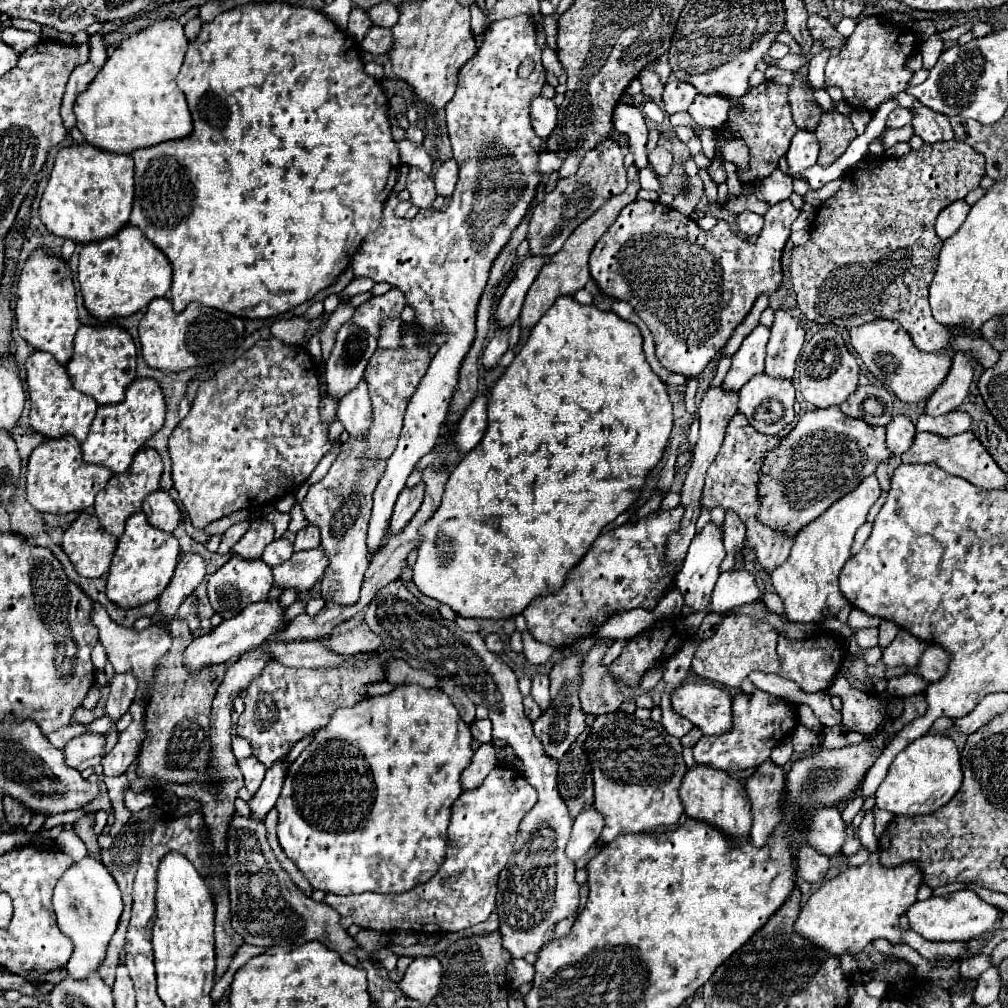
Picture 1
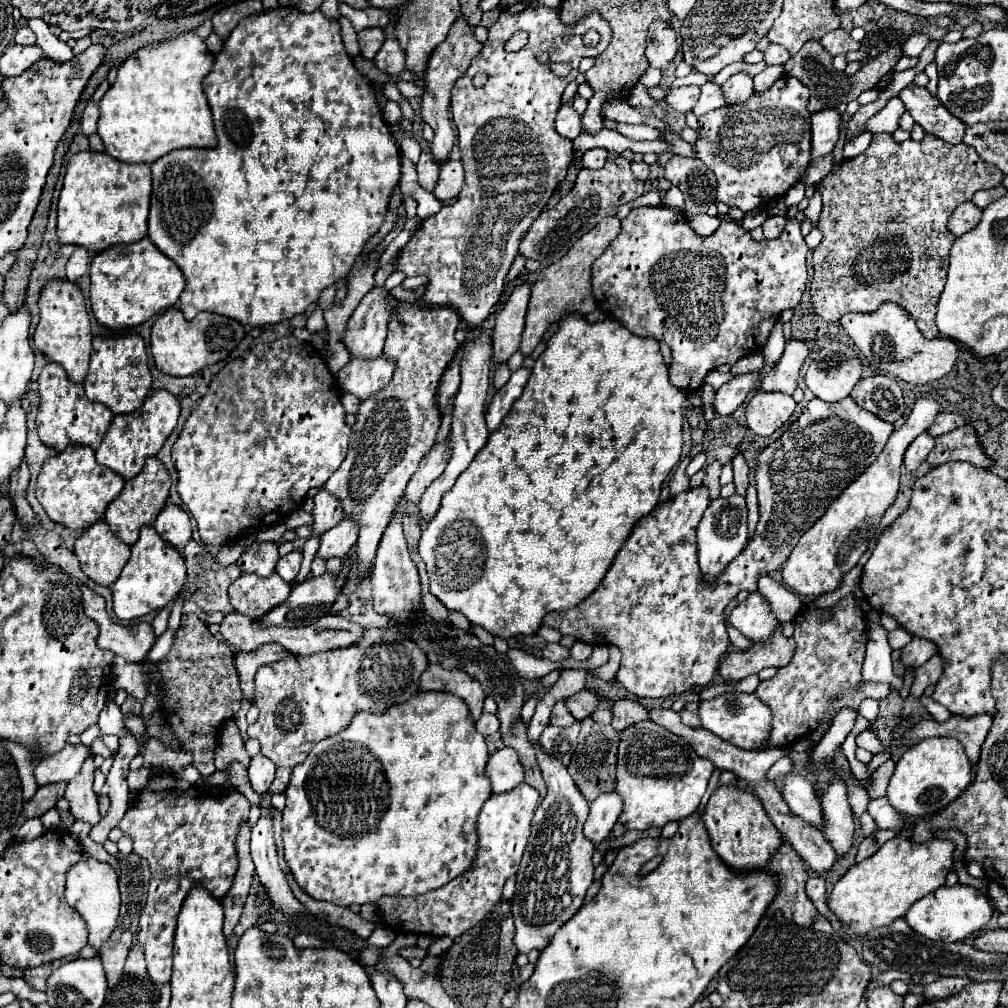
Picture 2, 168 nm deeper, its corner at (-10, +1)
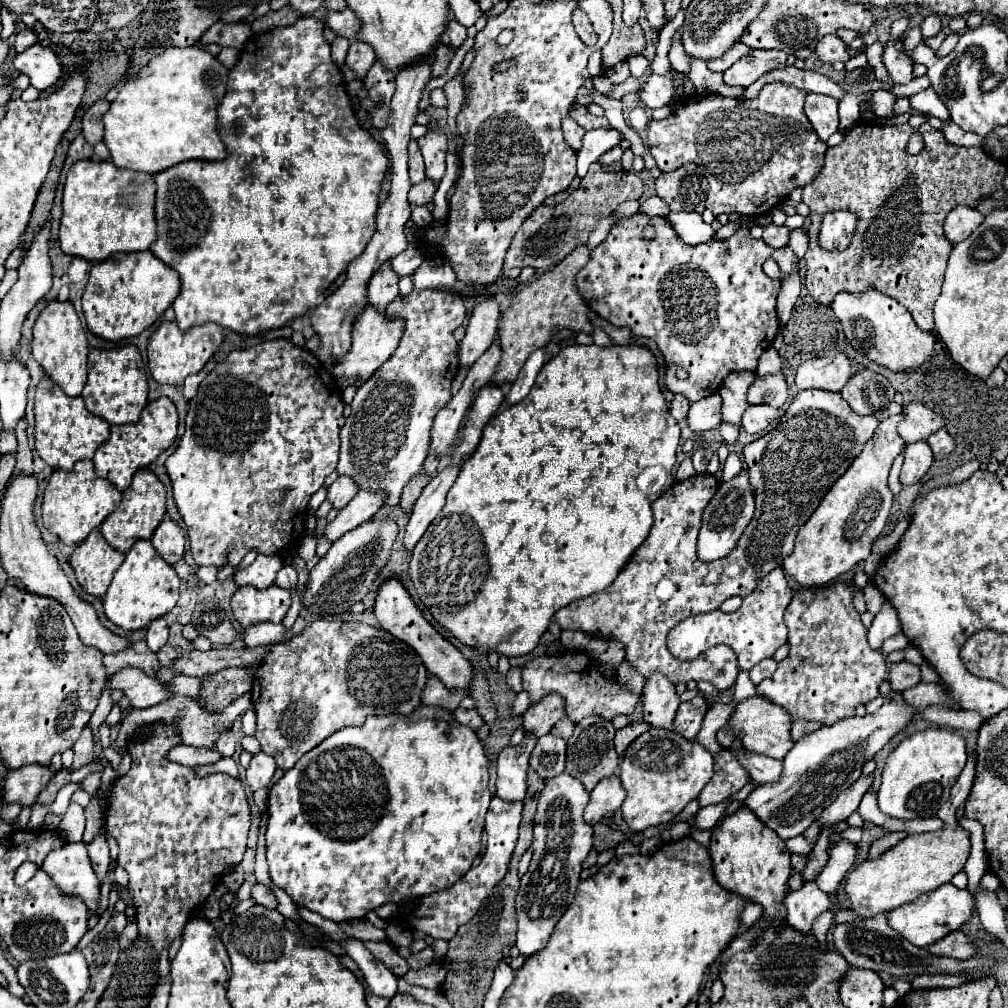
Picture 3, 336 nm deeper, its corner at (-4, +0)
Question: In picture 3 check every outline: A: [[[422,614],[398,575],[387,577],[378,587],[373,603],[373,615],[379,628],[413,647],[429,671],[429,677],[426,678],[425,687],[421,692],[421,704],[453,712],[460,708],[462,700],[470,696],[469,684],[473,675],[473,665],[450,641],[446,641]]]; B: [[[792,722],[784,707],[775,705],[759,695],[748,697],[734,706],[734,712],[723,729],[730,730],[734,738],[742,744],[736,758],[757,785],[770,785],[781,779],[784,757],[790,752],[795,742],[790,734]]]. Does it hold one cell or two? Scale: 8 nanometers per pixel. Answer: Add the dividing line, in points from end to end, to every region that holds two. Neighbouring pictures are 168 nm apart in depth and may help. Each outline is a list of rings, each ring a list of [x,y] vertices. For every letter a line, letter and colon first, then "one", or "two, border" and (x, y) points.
A: two, border (429, 674), (437, 676), (449, 688), (468, 688)
B: two, border (742, 748), (778, 758), (782, 761)

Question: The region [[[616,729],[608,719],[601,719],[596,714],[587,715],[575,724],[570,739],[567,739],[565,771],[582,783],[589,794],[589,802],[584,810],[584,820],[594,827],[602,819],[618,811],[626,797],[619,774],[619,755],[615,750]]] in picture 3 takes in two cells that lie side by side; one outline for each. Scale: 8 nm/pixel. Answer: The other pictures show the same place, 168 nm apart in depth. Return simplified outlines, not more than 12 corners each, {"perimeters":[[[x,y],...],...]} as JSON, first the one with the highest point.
{"perimeters":[[[587,715],[567,739],[565,771],[589,793],[619,776],[616,729]],[[619,776],[603,778],[589,793],[584,820],[594,827],[626,797]]]}

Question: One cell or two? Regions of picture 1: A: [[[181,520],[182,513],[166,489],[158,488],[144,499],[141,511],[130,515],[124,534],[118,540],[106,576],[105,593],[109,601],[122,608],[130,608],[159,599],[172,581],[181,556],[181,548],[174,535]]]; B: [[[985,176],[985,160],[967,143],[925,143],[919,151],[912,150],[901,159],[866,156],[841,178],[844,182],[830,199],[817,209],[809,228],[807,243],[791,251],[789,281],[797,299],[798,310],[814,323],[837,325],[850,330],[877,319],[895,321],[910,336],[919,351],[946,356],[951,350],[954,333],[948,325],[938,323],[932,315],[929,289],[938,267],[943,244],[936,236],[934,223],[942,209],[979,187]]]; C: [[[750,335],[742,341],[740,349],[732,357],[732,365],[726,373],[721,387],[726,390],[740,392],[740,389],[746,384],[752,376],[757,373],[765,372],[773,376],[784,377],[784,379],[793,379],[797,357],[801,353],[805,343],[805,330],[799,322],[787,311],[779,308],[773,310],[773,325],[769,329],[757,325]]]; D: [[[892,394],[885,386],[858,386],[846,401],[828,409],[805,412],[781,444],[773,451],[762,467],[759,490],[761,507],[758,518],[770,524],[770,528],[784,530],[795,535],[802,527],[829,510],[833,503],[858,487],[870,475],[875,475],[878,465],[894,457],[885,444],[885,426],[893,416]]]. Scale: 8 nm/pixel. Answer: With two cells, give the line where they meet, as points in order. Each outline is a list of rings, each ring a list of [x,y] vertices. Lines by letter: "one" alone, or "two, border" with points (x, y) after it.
A: two, border (142, 510), (152, 525), (161, 530), (173, 532)
B: one
C: two, border (770, 329), (769, 338), (765, 346), (764, 371)
D: two, border (839, 406), (841, 412), (847, 417), (855, 418), (871, 425), (884, 426)

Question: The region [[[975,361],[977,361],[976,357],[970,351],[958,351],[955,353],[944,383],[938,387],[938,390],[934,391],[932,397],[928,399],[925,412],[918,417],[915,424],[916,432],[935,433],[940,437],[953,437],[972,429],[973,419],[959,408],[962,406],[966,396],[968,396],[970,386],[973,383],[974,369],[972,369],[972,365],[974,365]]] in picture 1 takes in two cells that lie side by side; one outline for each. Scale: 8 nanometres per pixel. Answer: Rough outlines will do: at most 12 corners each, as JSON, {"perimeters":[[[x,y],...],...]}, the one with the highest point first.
{"perimeters":[[[955,353],[944,383],[928,399],[927,415],[959,410],[977,361]],[[962,410],[923,413],[916,432],[953,437],[970,431],[973,419]]]}

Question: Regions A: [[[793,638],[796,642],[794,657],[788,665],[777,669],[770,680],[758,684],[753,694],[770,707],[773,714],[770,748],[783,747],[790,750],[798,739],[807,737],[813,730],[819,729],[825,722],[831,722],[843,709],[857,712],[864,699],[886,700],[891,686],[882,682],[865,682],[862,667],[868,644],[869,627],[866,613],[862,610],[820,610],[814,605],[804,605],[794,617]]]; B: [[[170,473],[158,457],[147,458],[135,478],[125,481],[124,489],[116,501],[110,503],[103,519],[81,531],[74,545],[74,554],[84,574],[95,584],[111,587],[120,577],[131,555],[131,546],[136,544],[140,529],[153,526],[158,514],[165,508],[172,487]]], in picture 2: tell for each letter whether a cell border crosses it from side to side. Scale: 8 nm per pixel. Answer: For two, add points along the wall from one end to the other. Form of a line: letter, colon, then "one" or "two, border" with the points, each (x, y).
A: one
B: two, border (102, 519), (110, 531), (130, 547)

